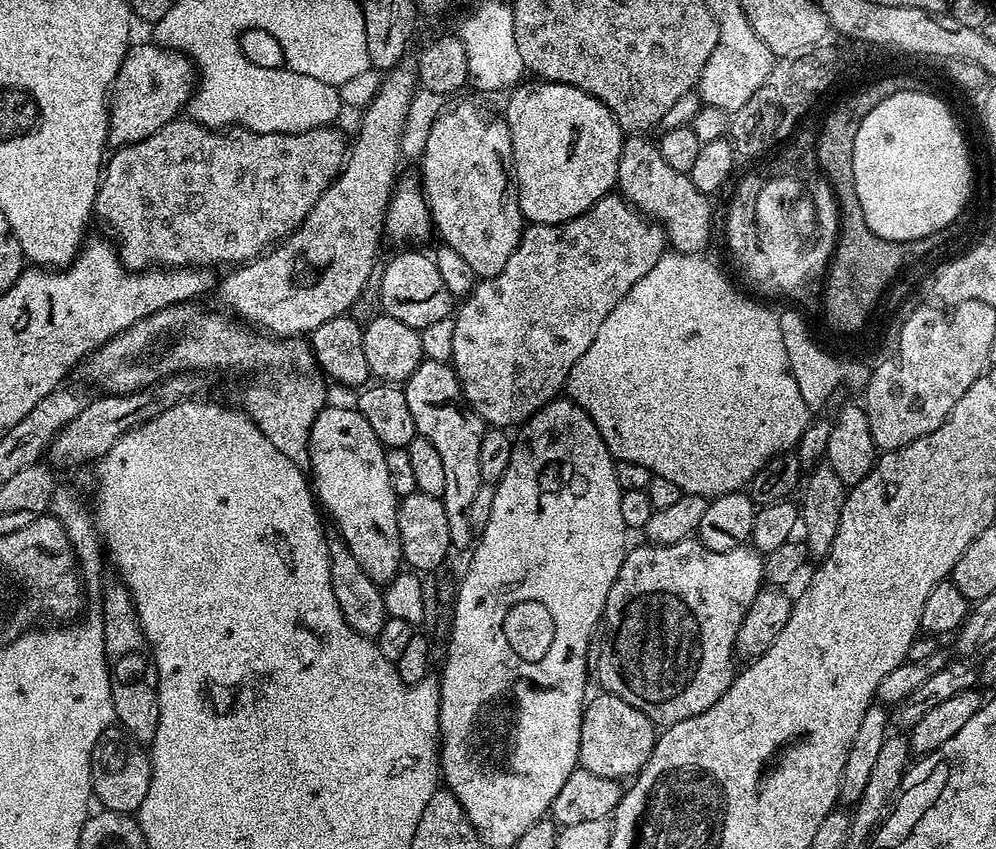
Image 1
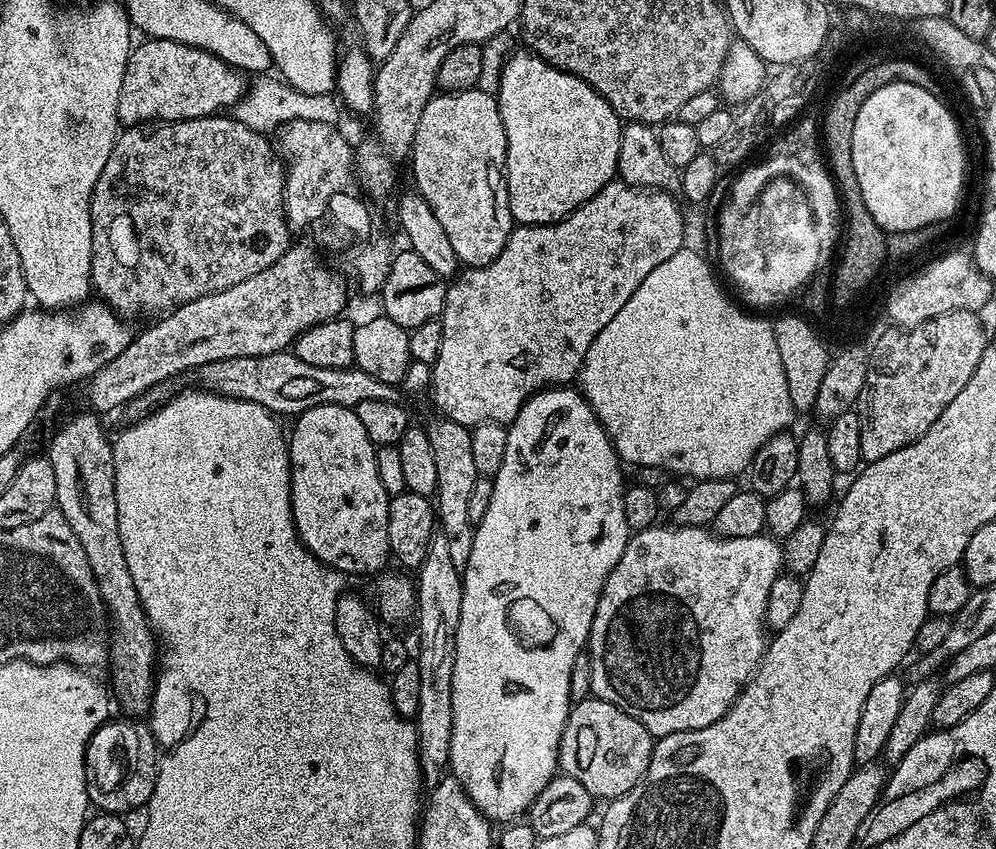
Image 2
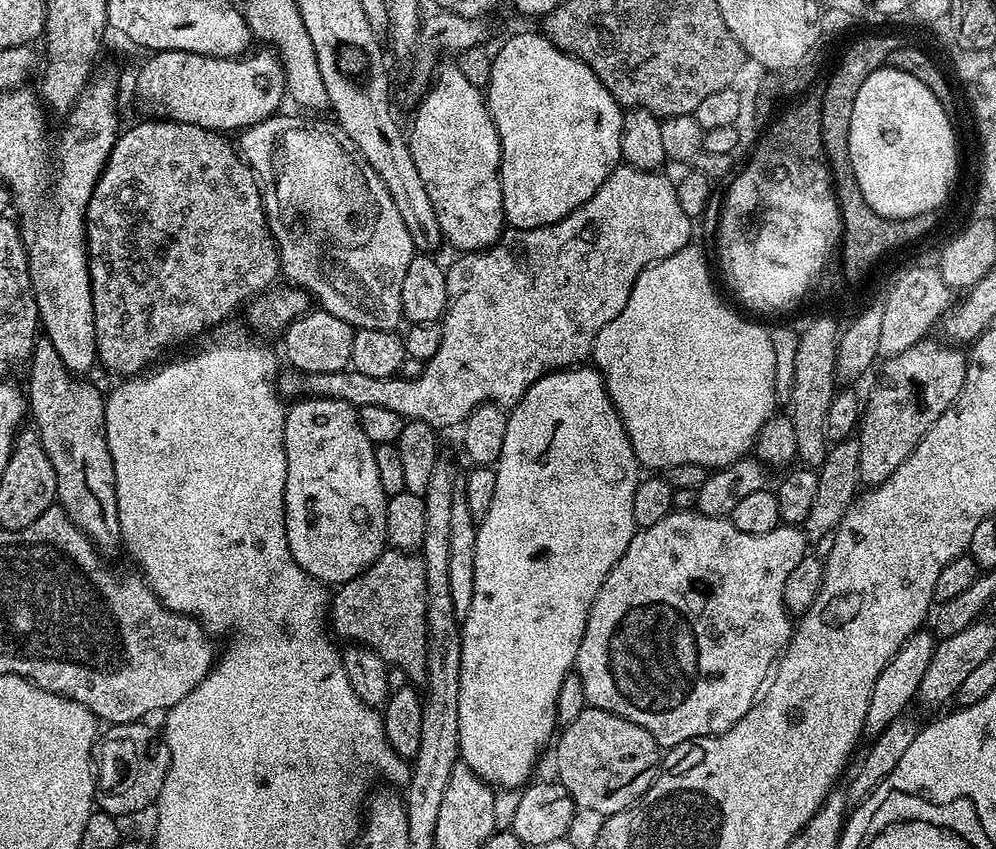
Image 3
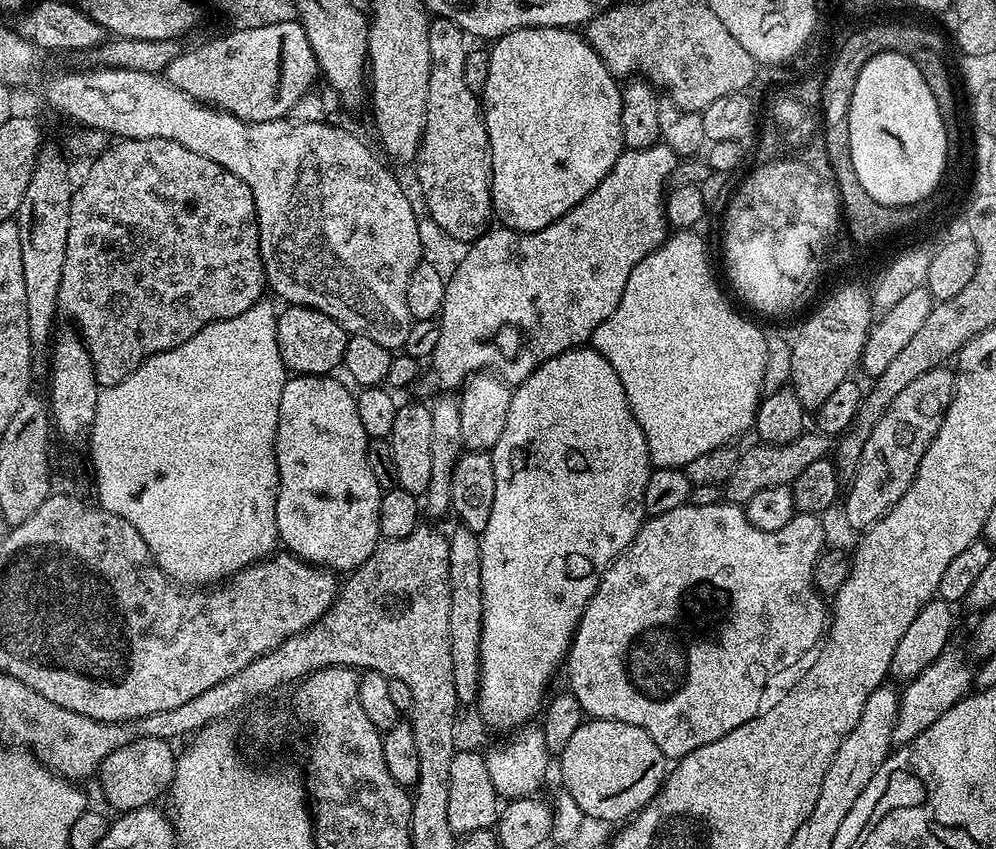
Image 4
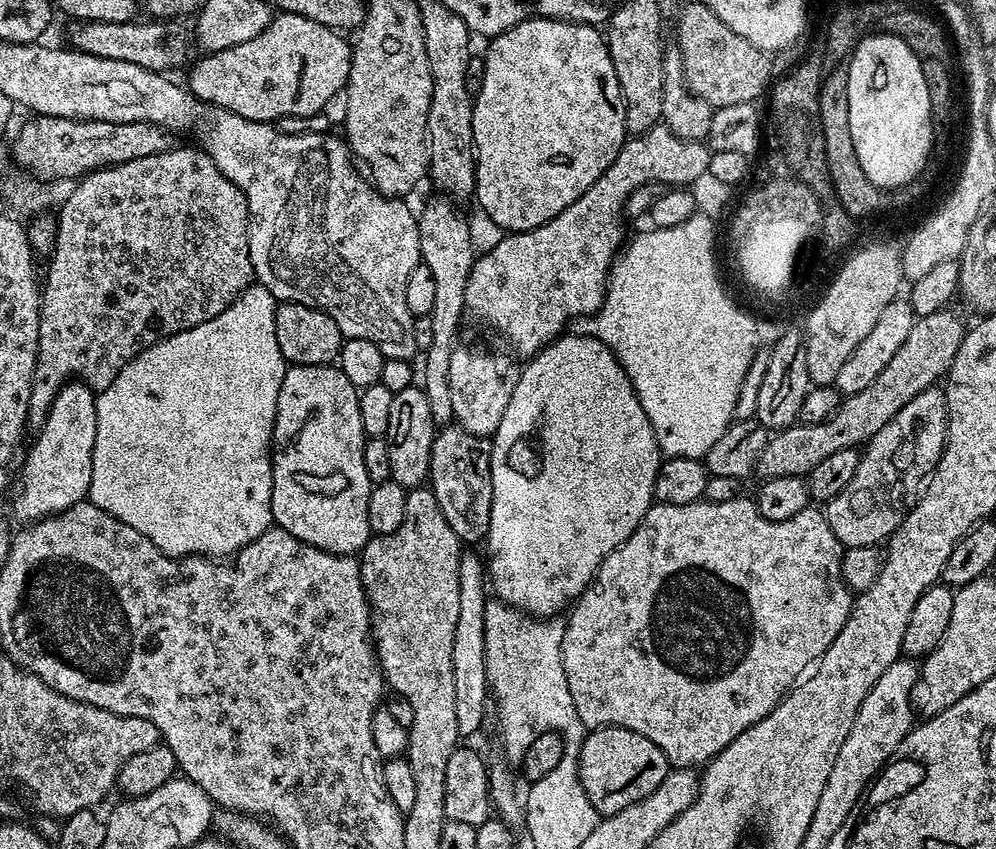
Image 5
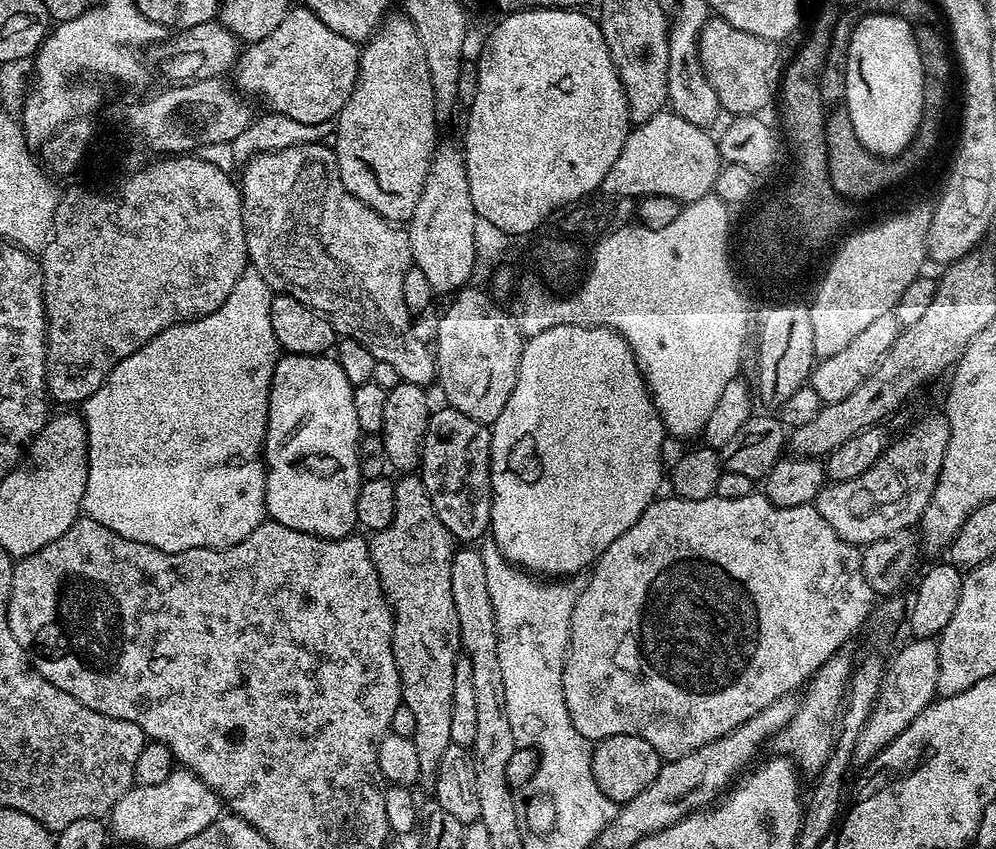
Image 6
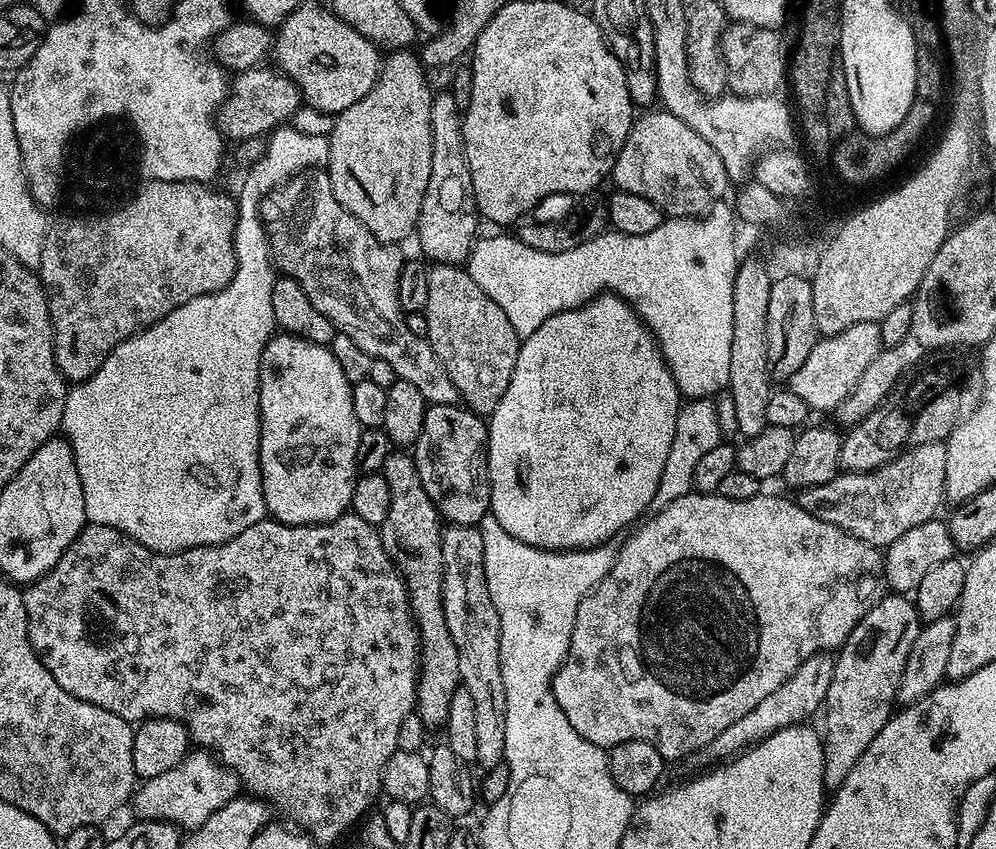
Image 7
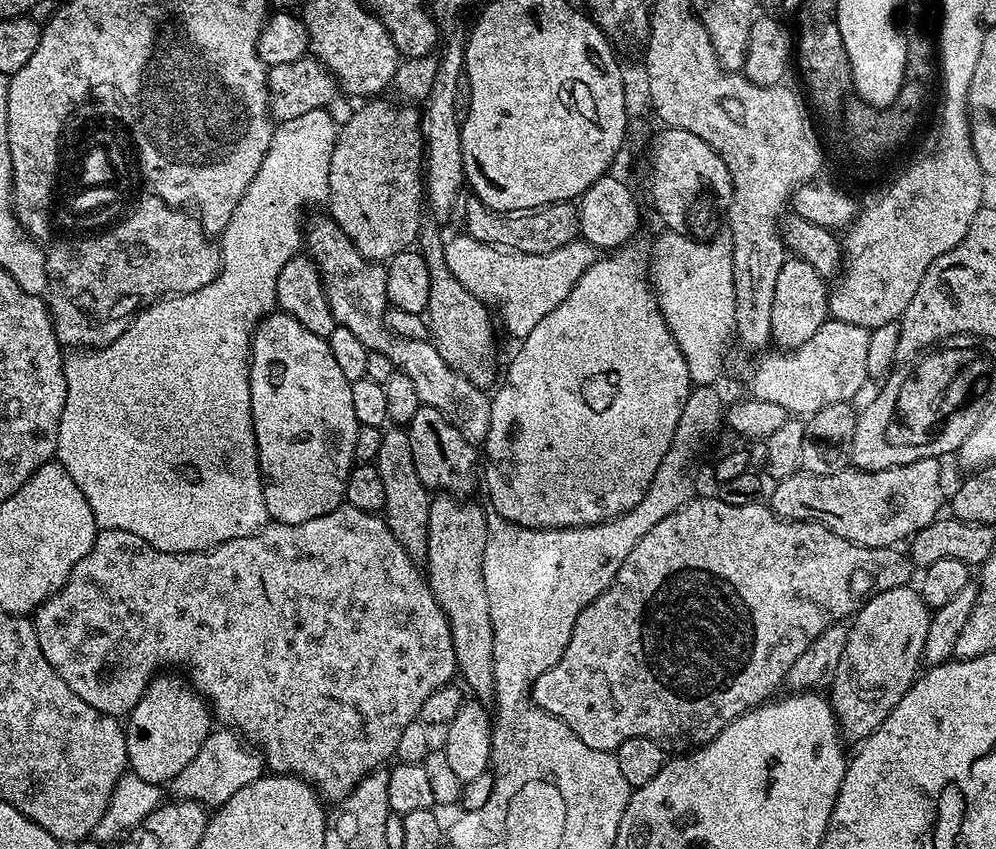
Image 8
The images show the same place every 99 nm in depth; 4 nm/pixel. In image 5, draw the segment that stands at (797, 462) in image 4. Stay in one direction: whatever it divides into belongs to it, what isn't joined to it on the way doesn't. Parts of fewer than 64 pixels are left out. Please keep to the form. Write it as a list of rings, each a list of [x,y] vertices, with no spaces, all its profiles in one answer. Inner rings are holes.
[[[951,307],[939,308],[934,314],[919,317],[913,323],[910,334],[906,334],[906,342],[902,342],[898,354],[890,358],[886,370],[882,370],[882,374],[878,374],[878,378],[866,386],[866,390],[843,397],[840,409],[829,420],[820,424],[797,422],[791,428],[779,429],[769,439],[766,450],[762,450],[755,475],[764,480],[779,476],[807,477],[808,472],[814,470],[814,466],[818,466],[818,462],[824,461],[828,455],[863,446],[872,440],[874,434],[878,434],[878,430],[882,430],[882,426],[886,426],[886,422],[890,422],[890,418],[894,418],[894,414],[898,414],[898,410],[902,410],[902,406],[914,398],[914,394],[922,394],[922,390],[933,387],[939,381],[936,379],[939,376],[941,379],[954,362],[964,341],[966,324],[960,321],[958,313],[952,311]]]

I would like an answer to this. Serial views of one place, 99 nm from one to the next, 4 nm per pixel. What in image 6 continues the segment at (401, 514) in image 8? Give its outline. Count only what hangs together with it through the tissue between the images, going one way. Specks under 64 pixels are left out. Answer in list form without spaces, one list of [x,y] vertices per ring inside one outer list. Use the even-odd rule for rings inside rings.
[[[404,474],[395,481],[396,489],[394,490],[394,518],[390,522],[390,526],[386,526],[386,530],[371,533],[368,540],[368,549],[372,555],[374,566],[378,570],[378,578],[382,582],[382,590],[388,595],[388,605],[392,607],[392,649],[394,650],[394,658],[398,666],[398,674],[400,675],[401,685],[416,684],[416,701],[409,703],[411,713],[415,715],[415,729],[412,736],[414,746],[418,750],[418,766],[420,767],[421,777],[435,777],[438,770],[438,762],[442,762],[442,754],[446,754],[446,750],[453,744],[450,738],[450,717],[454,711],[454,670],[456,669],[456,661],[461,659],[462,649],[460,646],[460,623],[458,622],[458,610],[454,606],[454,590],[450,582],[450,562],[454,551],[454,538],[446,530],[446,526],[442,526],[442,518],[438,518],[438,514],[434,514],[434,502],[430,502],[430,494],[426,494],[426,486],[420,481],[419,475]]]

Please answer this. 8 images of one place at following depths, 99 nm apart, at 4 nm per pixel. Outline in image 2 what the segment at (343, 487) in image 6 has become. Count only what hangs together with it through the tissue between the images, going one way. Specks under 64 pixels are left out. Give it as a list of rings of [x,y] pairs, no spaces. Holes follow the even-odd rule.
[[[323,404],[295,417],[296,424],[290,428],[288,461],[292,467],[292,517],[298,526],[298,535],[320,563],[328,565],[337,573],[372,572],[379,574],[389,567],[388,550],[388,491],[378,478],[376,461],[377,445],[362,426],[355,408]]]

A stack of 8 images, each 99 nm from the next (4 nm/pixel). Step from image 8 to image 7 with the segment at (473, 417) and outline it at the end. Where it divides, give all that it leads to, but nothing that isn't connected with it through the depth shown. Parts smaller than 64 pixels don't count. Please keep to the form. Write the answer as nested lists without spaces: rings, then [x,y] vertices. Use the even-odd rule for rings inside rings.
[[[305,170],[299,172],[296,176],[290,177],[284,184],[279,184],[273,192],[268,193],[260,201],[260,219],[264,221],[264,228],[268,232],[268,247],[272,254],[273,265],[283,275],[294,278],[294,282],[298,282],[298,286],[302,286],[302,290],[306,290],[306,296],[310,298],[310,302],[314,302],[315,308],[322,310],[322,314],[326,314],[326,318],[330,318],[330,322],[335,326],[337,332],[345,332],[347,336],[354,338],[354,342],[358,342],[358,346],[362,346],[362,350],[366,350],[366,354],[370,354],[373,360],[385,359],[393,367],[397,378],[410,382],[413,386],[418,386],[422,398],[428,404],[454,404],[460,400],[460,395],[454,386],[454,382],[450,382],[442,362],[438,362],[438,358],[431,346],[428,345],[427,339],[414,334],[410,330],[410,326],[406,326],[404,321],[406,314],[400,309],[400,303],[398,302],[398,274],[404,265],[405,253],[400,253],[401,249],[395,244],[378,242],[378,238],[374,238],[374,234],[370,234],[370,230],[366,230],[366,226],[362,226],[362,222],[358,222],[358,218],[354,218],[354,214],[350,214],[340,205],[338,198],[334,198],[334,186],[330,186],[330,178],[327,171]]]

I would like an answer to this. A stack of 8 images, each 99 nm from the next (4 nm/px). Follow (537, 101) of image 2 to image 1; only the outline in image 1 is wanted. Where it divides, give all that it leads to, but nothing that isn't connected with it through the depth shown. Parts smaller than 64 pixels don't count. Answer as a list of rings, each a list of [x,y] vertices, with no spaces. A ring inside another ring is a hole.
[[[532,83],[536,84],[517,84],[506,100],[506,119],[512,139],[510,172],[525,221],[528,224],[561,224],[590,210],[594,202],[616,188],[618,162],[626,136],[612,117],[612,111],[598,102],[598,98],[569,84]]]

